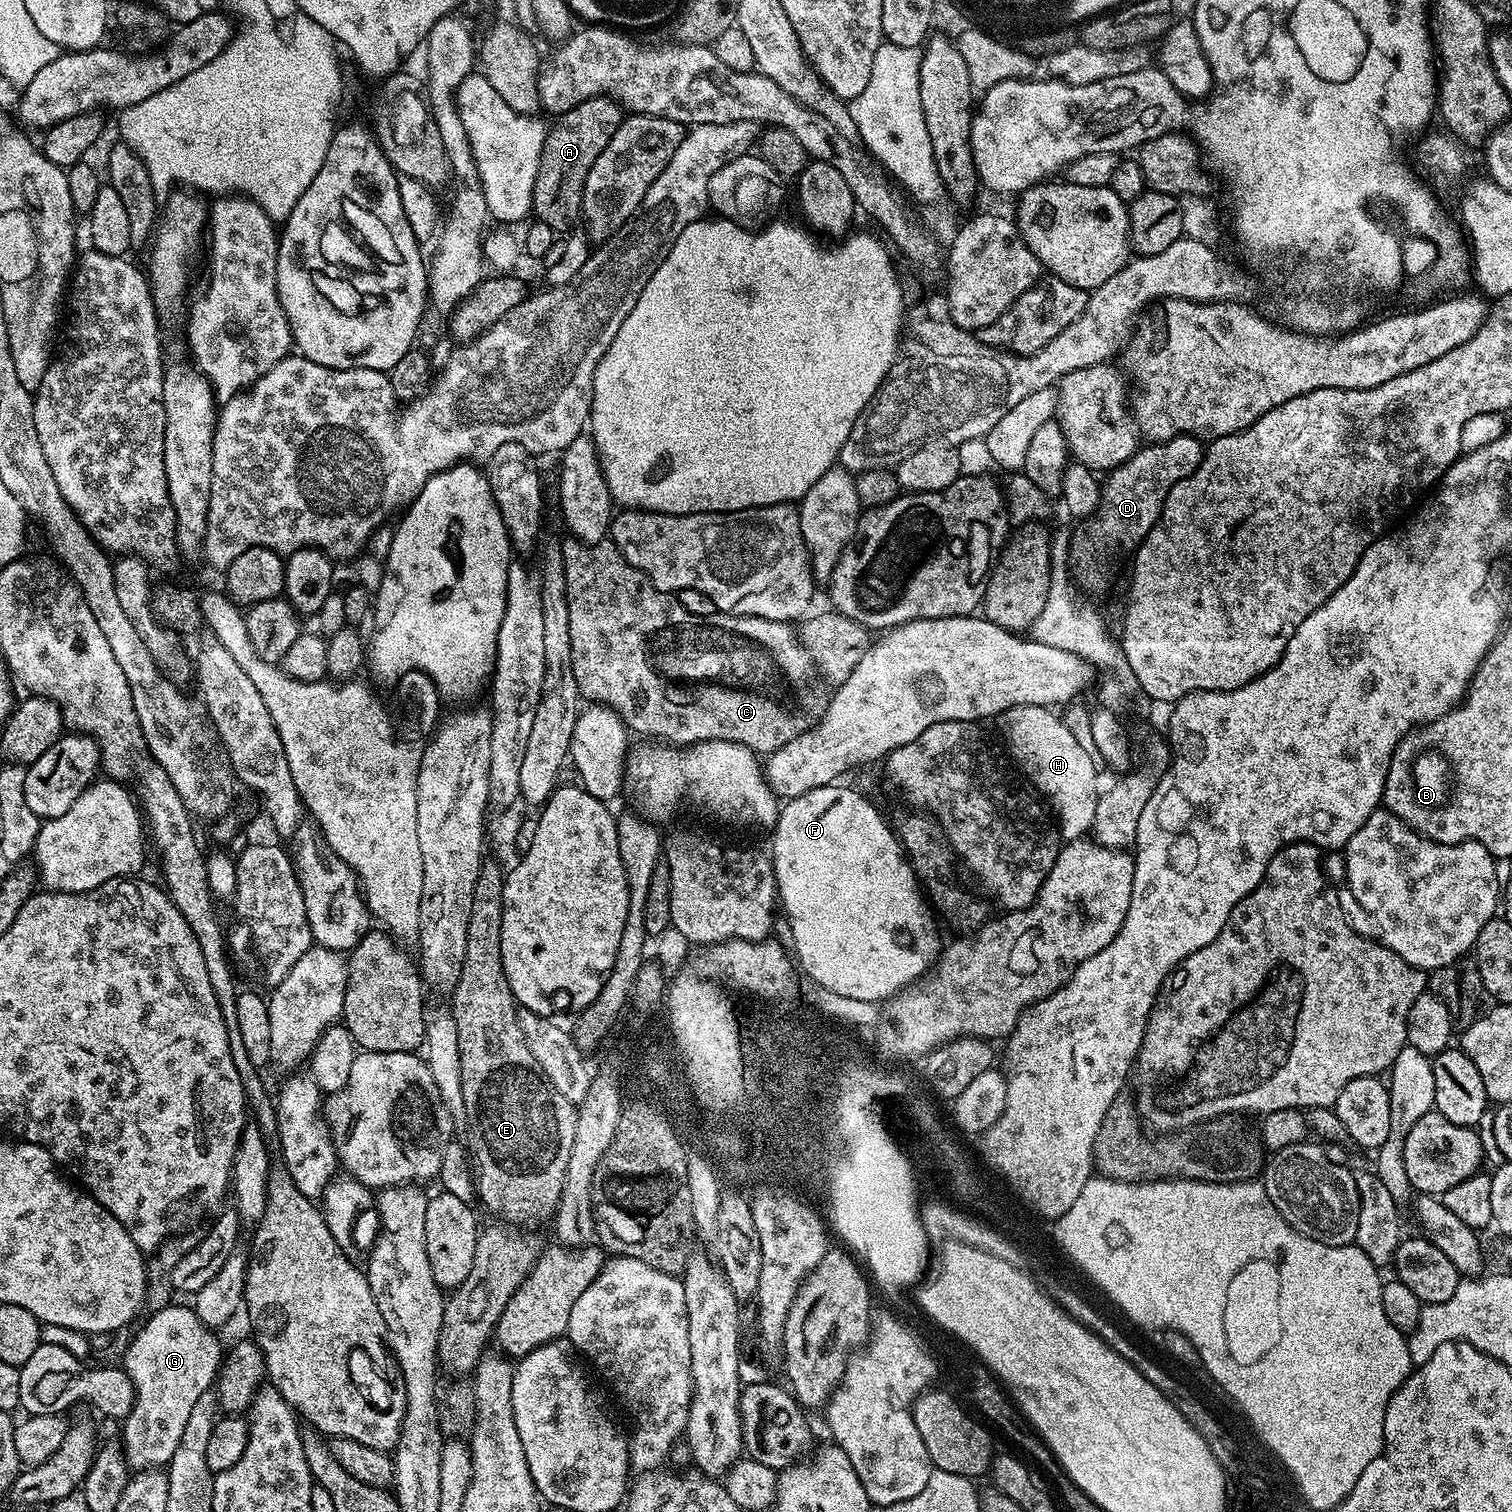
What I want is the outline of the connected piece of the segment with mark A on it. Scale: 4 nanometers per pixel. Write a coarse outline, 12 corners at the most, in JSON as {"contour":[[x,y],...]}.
{"contour":[[595,96],[548,128],[532,212],[548,222],[584,179],[625,113]]}

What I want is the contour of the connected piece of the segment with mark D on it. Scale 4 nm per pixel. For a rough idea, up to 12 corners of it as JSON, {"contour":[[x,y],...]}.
{"contour":[[1194,436],[1152,442],[1107,473],[1071,575],[1103,590],[1135,553],[1172,487],[1194,474]]}

